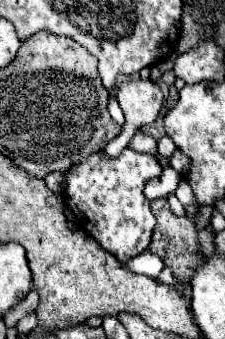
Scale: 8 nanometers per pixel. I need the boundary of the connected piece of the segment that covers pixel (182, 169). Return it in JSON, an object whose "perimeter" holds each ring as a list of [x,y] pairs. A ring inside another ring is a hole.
{"perimeter":[[[177,150],[171,156],[171,168],[175,168],[179,174],[187,174],[189,172],[189,166],[191,166],[191,160],[181,150]]]}

